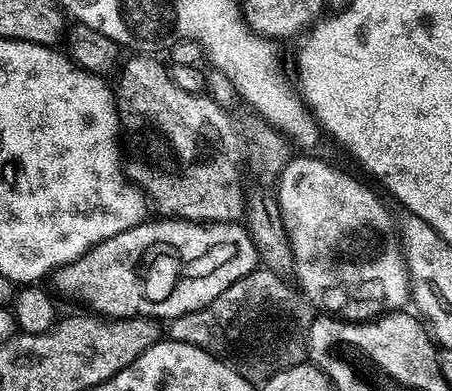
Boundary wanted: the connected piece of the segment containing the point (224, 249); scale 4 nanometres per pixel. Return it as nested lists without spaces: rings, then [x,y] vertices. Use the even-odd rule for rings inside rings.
[[[164,217],[158,222],[143,221],[107,240],[97,242],[73,262],[57,267],[51,278],[57,285],[56,293],[66,294],[67,297],[82,302],[85,305],[82,307],[100,312],[107,318],[146,316],[172,320],[211,304],[211,300],[215,300],[219,292],[227,292],[227,288],[231,288],[235,280],[258,269],[255,244],[244,225],[236,221],[190,222],[184,218]]]

